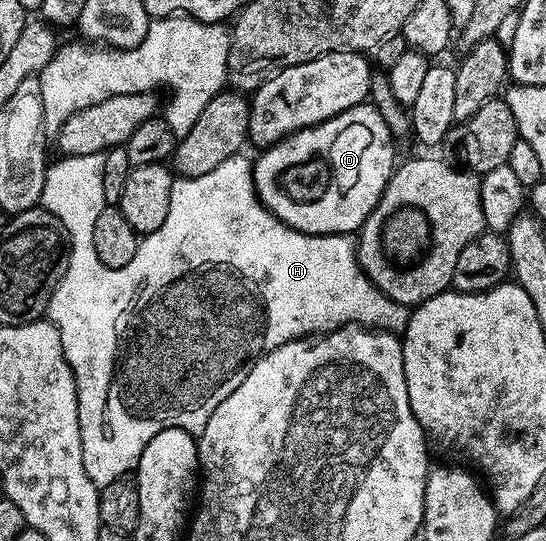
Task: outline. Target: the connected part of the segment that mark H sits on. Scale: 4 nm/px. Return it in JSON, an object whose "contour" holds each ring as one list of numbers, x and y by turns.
{"contour":[[105,153,63,157,60,158,60,163,52,162,47,168,41,206,56,215,61,225,65,225,71,242,69,265,65,269,65,277,61,277,57,289,51,294,47,315,50,322,54,323,61,333,63,352,69,361,77,385,77,409,81,425,81,449,85,461,85,473,89,473,89,481,93,481,95,487,101,489,109,485,109,481,117,481,117,477,134,472,141,461,141,453,145,445,149,445,149,441,153,441,153,437,157,437,161,429,180,427,198,437,203,432,209,417,213,417,213,409,217,409,217,405,221,405,221,401,225,401,225,397,229,397,229,393,233,393,233,389,237,389,237,385,245,381,251,366,262,355,285,345,290,339,315,337,320,333,336,331,338,327,355,324,392,333,402,332,407,326,408,308,385,297,385,293,381,293,377,285,368,281,367,274,359,264,356,240,351,235,306,235,282,223,259,200,259,194,255,192,253,163,245,156,246,154,240,153,229,157,229,161,221,161,217,169,212,169,209,173,201,173,201,177,176,178,169,197,169,217,165,217,165,225,140,238,139,248,133,261,129,261,129,265,124,267,107,267,101,261,101,257,97,257,97,249,94,248,94,224,98,220,98,214,107,205,102,188]]}

